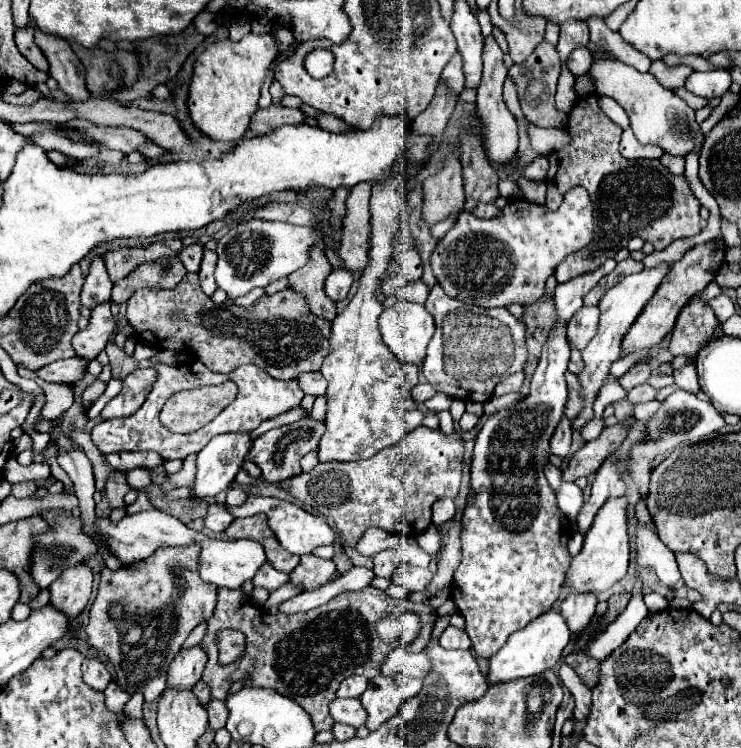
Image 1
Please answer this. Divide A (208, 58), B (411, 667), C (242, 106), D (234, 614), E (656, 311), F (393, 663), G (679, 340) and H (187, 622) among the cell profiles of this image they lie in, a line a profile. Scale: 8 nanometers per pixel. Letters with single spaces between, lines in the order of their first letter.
A C
B F
D
E
G
H

